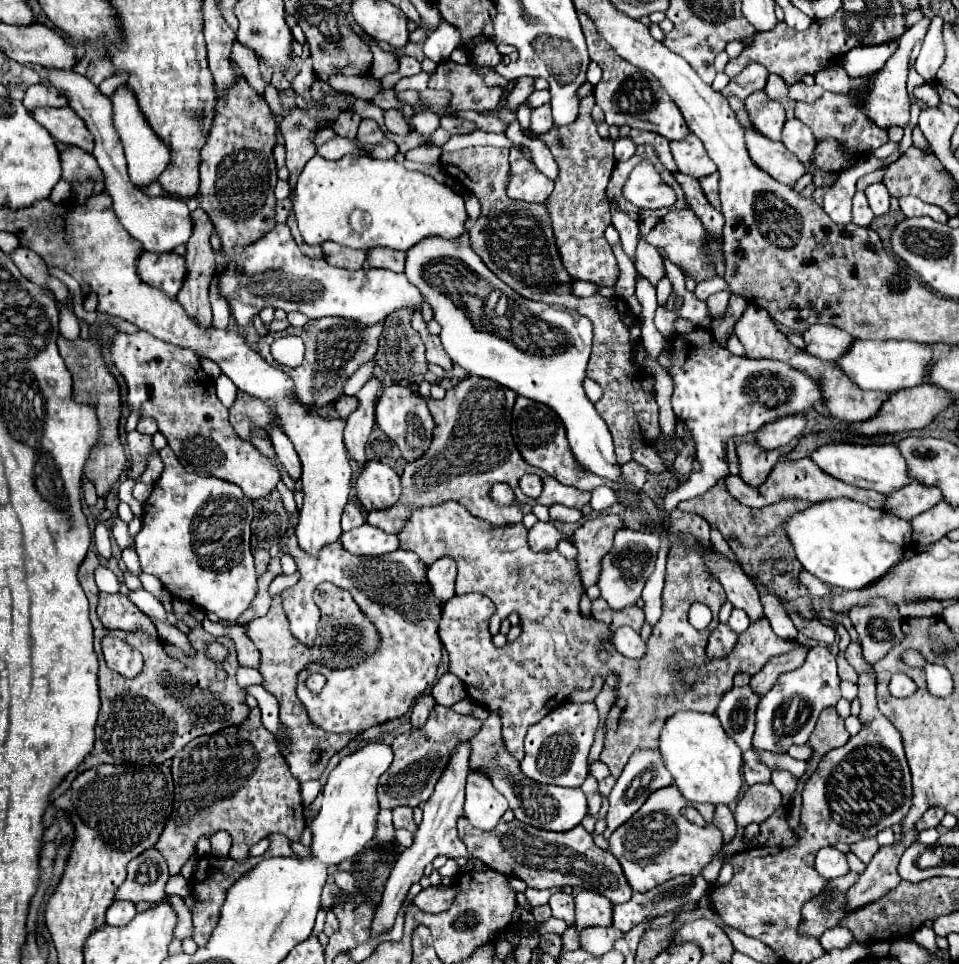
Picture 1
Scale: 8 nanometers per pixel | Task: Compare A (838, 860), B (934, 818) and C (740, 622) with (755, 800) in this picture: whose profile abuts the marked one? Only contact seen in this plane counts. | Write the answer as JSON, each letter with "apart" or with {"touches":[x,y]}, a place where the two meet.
{"A":"apart","B":"apart","C":"apart"}

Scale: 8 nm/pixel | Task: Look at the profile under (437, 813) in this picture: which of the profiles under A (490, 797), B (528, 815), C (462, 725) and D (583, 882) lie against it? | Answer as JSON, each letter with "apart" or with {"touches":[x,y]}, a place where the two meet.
{"A":{"touches":[464,794]},"B":{"touches":[468,755]},"C":{"touches":[445,768]},"D":{"touches":[459,836]}}

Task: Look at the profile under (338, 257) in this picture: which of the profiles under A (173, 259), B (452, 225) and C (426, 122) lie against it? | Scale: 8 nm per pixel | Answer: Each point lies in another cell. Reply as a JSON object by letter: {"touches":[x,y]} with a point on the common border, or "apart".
{"A":"apart","B":{"touches":[344,245]},"C":"apart"}

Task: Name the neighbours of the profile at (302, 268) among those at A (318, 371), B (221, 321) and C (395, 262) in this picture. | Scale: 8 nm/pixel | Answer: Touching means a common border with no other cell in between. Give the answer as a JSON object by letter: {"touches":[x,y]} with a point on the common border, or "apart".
{"A":{"touches":[347,318]},"B":{"touches":[223,295]},"C":{"touches":[387,269]}}

